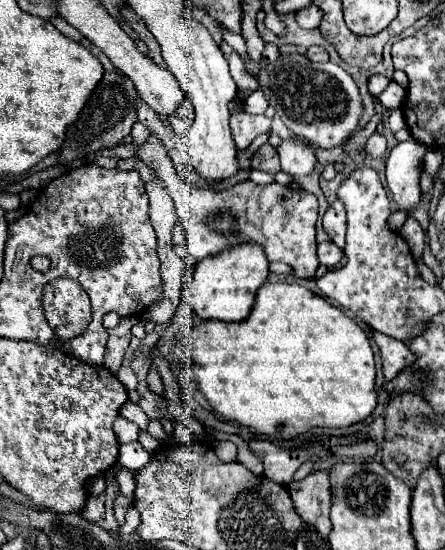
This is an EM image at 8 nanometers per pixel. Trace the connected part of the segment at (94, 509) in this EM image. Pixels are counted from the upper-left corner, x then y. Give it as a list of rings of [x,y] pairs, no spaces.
[[[102,492],[98,496],[98,500],[88,498],[88,504],[86,504],[84,512],[80,512],[80,516],[84,516],[90,522],[100,522],[104,518],[104,500],[106,500],[106,492]]]

